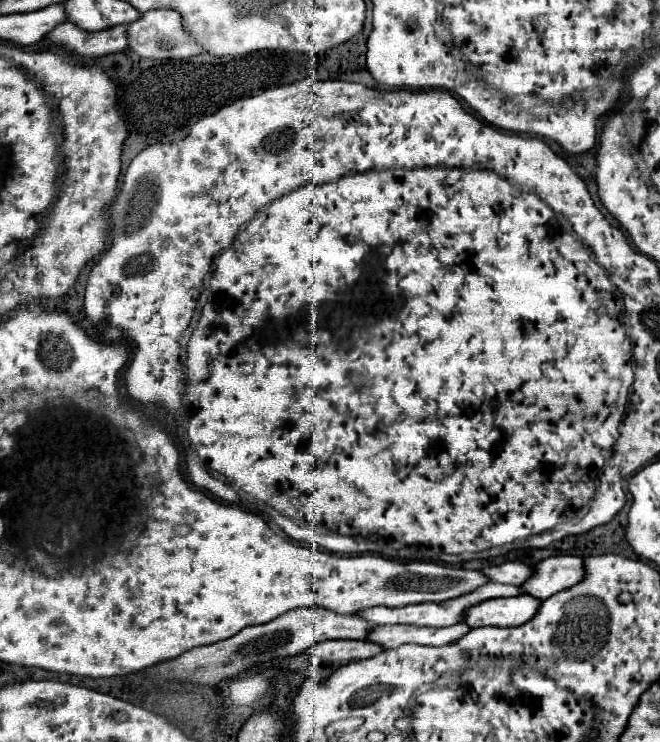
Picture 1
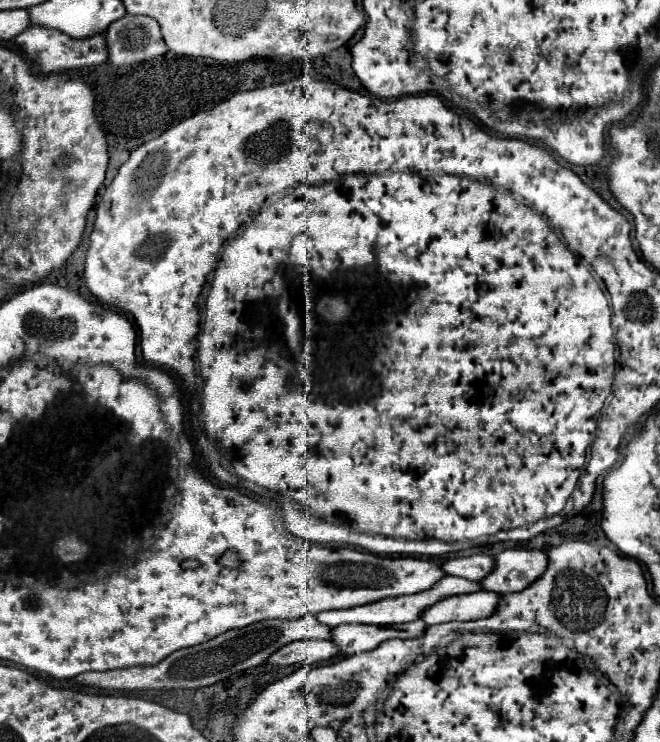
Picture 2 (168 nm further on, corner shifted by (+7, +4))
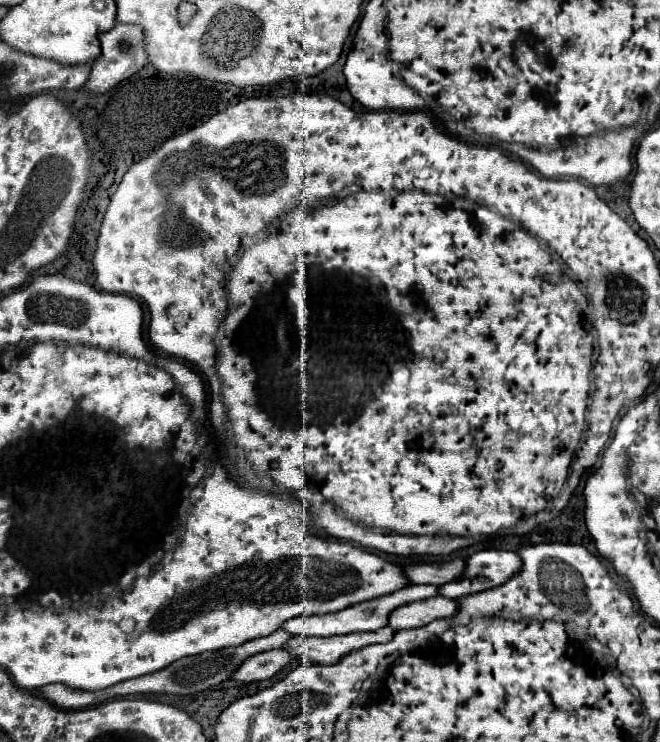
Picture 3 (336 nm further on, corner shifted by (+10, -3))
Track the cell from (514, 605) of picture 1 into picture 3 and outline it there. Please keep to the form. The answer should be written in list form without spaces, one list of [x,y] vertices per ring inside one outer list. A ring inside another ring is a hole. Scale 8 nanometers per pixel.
[[[437,595],[433,599],[423,599],[417,603],[407,603],[405,607],[397,607],[395,611],[391,611],[389,627],[395,627],[395,631],[423,627],[433,619],[451,617],[455,611],[457,611],[457,603],[453,599]]]

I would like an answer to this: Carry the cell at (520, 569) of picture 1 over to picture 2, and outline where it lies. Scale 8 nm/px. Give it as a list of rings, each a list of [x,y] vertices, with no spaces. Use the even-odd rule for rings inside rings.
[[[476,554],[476,556],[468,556],[468,558],[452,558],[452,560],[444,562],[442,568],[450,576],[460,576],[460,578],[480,582],[480,580],[484,580],[484,576],[488,576],[488,572],[492,572],[492,568],[496,568],[496,564],[494,564],[492,556]]]

